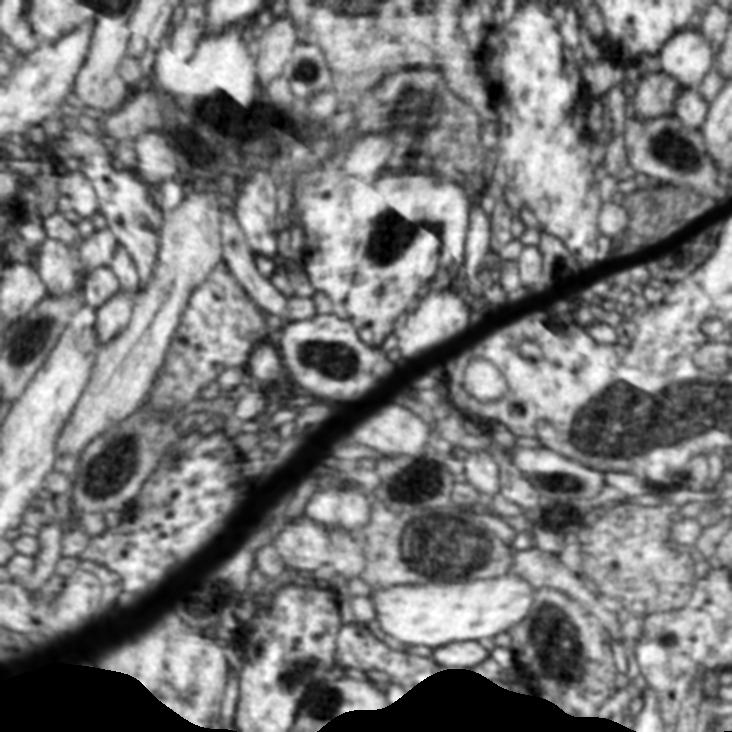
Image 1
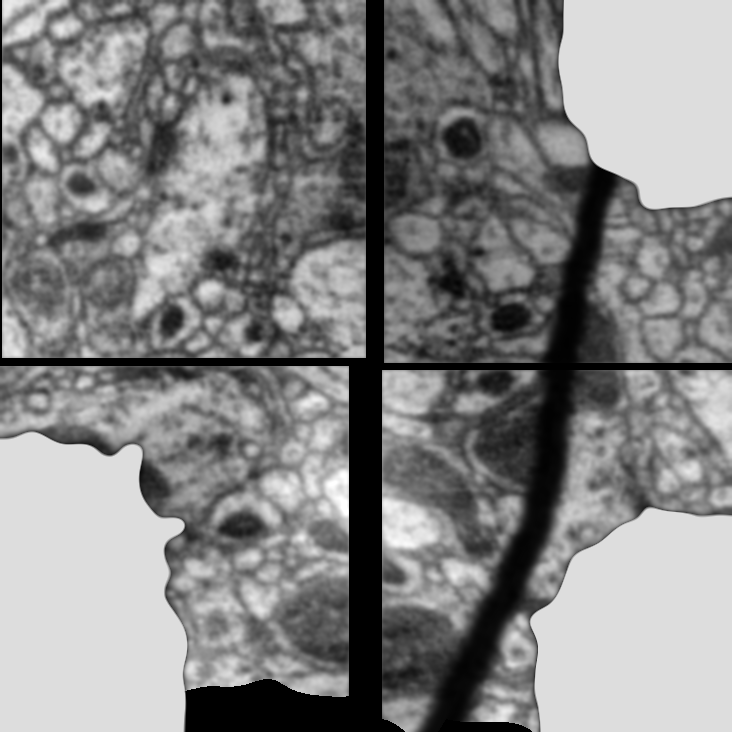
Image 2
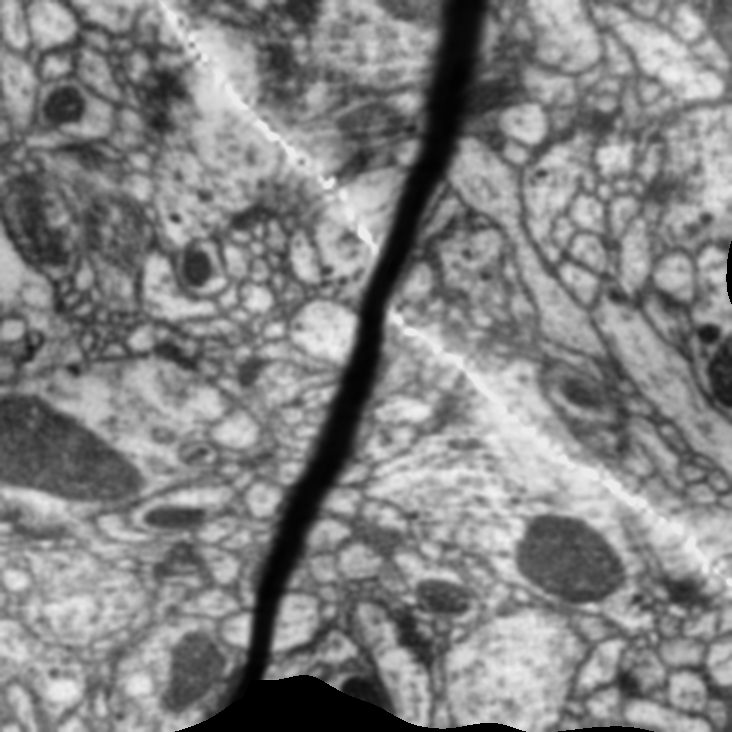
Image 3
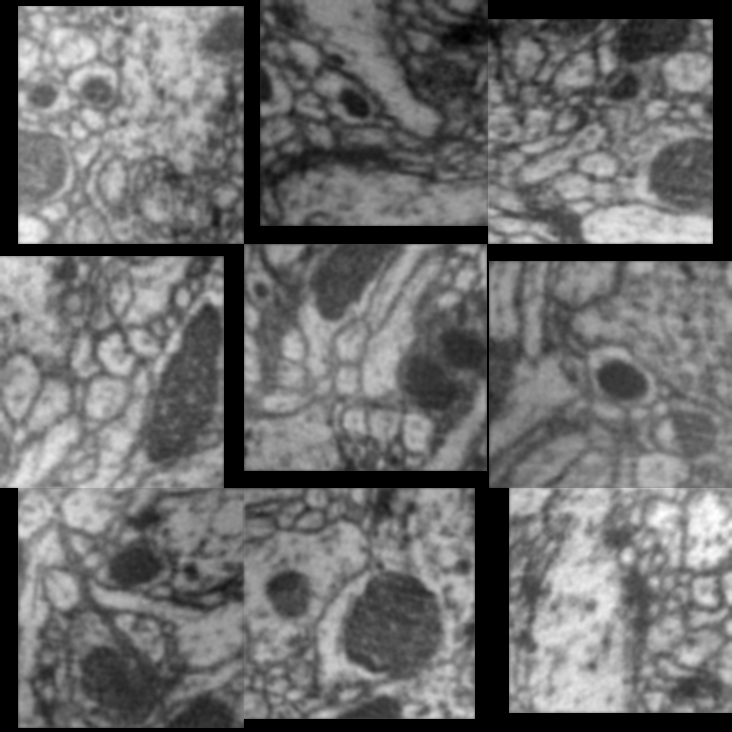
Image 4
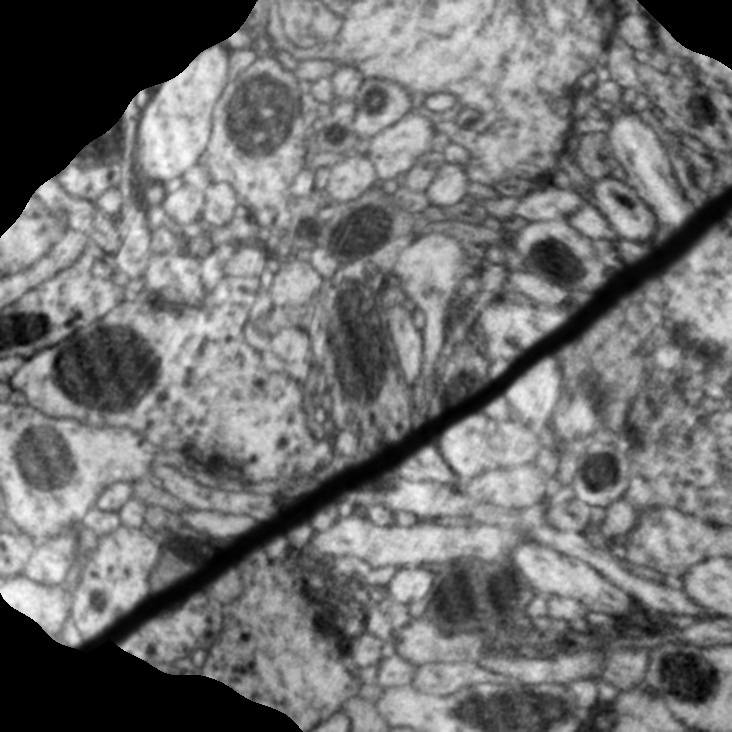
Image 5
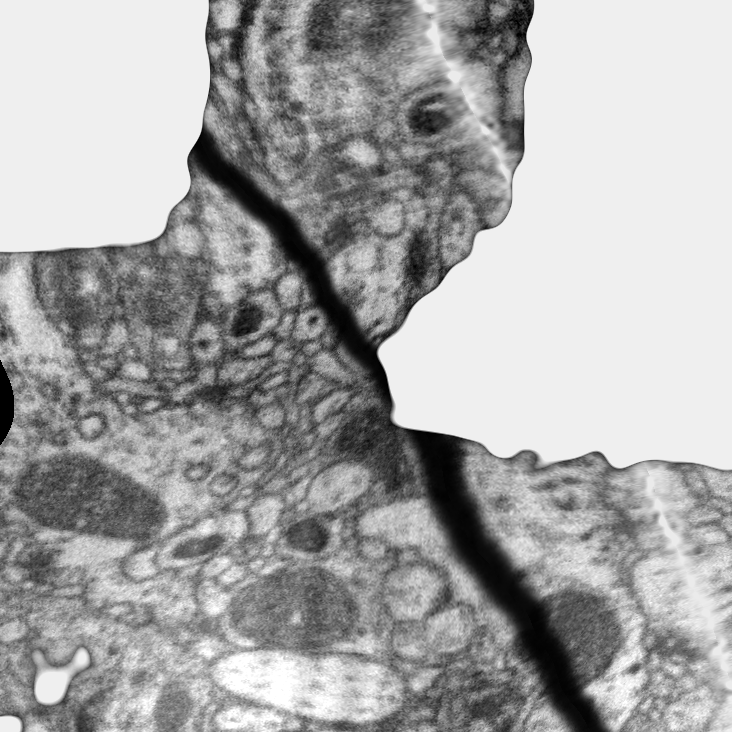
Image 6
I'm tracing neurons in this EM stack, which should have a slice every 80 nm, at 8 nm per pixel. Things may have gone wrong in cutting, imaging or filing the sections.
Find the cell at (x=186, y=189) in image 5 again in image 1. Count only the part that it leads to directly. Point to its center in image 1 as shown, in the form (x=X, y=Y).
(x=304, y=545)

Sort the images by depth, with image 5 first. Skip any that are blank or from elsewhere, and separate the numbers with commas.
5, 4, 2, 6, 3, 1

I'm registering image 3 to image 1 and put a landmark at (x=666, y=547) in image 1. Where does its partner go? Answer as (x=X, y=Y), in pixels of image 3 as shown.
(x=41, y=586)

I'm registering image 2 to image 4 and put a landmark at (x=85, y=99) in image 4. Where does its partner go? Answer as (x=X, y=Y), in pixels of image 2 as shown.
(x=268, y=537)

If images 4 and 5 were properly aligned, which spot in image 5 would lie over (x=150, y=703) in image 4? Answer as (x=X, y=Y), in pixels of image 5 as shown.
(x=359, y=289)

